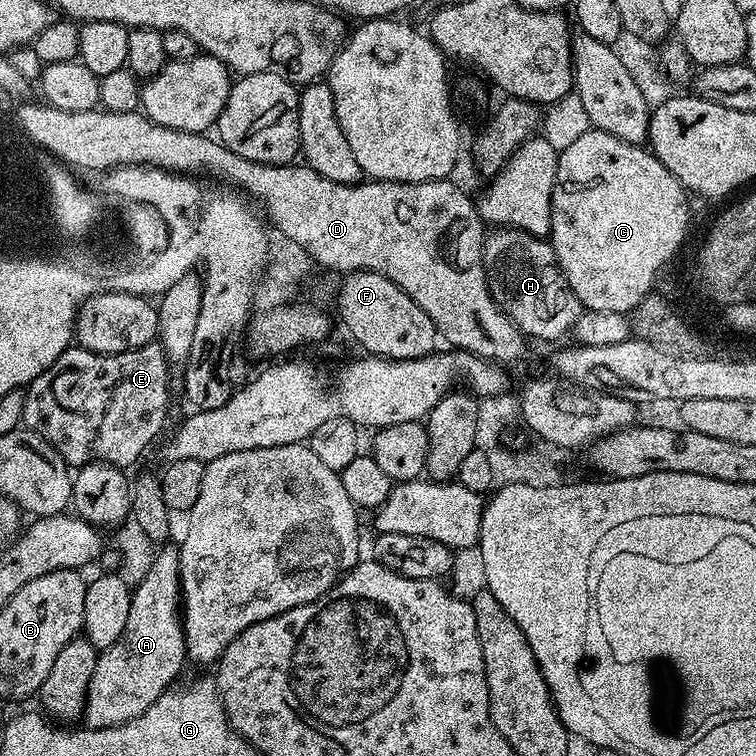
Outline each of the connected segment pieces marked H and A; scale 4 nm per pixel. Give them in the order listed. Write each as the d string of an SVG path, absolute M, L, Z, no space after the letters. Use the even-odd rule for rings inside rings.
M493 227L484 238L484 267L488 269L488 289L496 299L496 305L515 322L525 337L537 336L540 340L556 340L559 336L567 337L571 333L580 317L582 305L574 290L570 290L547 239L532 236L521 228Z
M164 546L157 551L150 571L140 584L135 585L130 602L130 614L126 618L126 630L108 648L97 655L94 666L94 678L90 678L88 700L84 703L83 723L90 728L113 728L119 724L138 718L145 712L163 692L173 687L176 675L186 665L184 650L184 626L182 623L182 608L178 601L181 599L180 590L180 549L179 547Z

